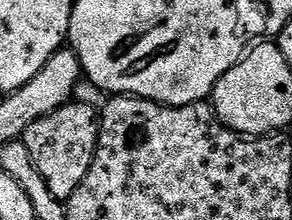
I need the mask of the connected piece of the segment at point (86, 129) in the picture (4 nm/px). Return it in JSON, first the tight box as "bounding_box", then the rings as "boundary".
{"bounding_box":[22,102,101,201],"boundary":[[[77,102],[64,104],[54,114],[46,114],[46,118],[38,118],[22,137],[26,150],[30,150],[30,158],[34,158],[34,166],[38,174],[46,181],[46,187],[54,198],[67,201],[82,186],[82,178],[90,174],[90,166],[96,157],[96,147],[100,141],[101,113],[90,105]]]}

